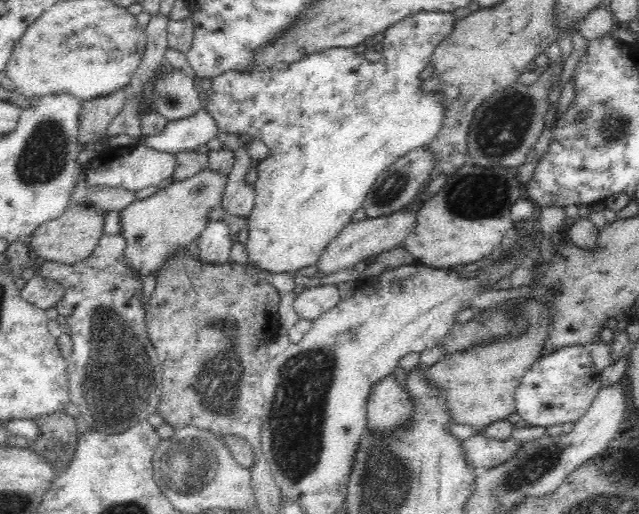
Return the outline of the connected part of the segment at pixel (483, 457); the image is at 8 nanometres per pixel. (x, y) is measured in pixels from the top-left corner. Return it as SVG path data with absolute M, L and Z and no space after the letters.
M481 432L461 440L461 445L467 465L479 472L499 466L501 462L507 462L519 450L519 442L512 436L506 439L494 439Z

